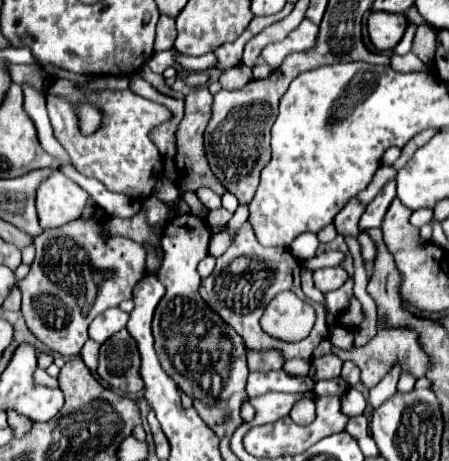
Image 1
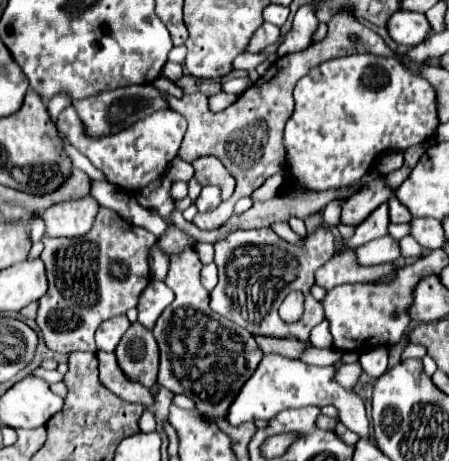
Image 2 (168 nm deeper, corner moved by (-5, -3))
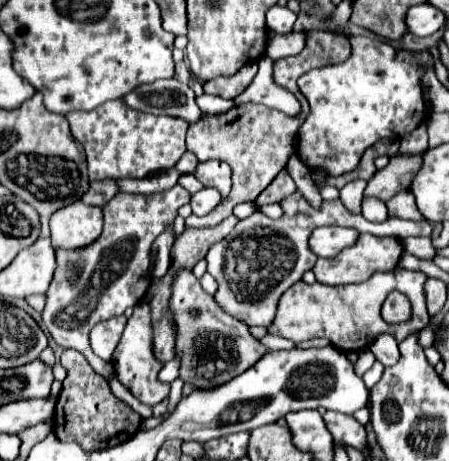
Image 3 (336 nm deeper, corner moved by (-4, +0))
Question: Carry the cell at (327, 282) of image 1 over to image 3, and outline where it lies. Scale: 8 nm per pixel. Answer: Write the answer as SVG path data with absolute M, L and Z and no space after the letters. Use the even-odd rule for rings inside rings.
M361 235L359 243L355 243L353 247L347 247L345 251L341 251L339 255L331 257L331 259L317 259L313 273L317 277L319 283L323 285L345 285L345 283L363 283L367 281L373 273L377 271L393 271L397 267L397 261L403 253L403 247L399 243L399 239L393 237L373 237L373 235Z

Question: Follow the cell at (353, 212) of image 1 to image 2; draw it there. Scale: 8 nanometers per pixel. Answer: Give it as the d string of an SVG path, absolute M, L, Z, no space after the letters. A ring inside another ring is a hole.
M376 176L374 182L366 184L360 192L350 196L342 206L342 222L358 226L364 218L368 218L380 204L390 200L394 196L394 190L386 186L386 180L382 176Z

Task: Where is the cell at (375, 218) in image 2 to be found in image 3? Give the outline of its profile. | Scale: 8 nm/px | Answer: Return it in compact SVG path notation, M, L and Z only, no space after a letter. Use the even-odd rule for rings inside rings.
M319 227L311 233L309 245L313 253L319 257L335 257L345 247L355 245L359 239L357 229L345 229L345 227Z

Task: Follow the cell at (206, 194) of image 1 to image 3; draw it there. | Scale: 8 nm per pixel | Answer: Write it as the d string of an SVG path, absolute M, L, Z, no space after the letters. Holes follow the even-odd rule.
M205 187L199 193L191 195L191 207L193 207L195 215L207 215L207 213L211 213L219 205L219 201L221 201L221 195L213 187Z

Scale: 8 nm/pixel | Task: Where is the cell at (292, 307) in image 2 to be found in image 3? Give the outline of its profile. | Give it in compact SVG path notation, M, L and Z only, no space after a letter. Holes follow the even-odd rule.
M397 267L389 273L375 273L371 279L357 283L357 285L305 285L303 281L291 285L279 299L279 309L273 325L267 329L271 335L279 335L285 339L291 339L293 343L301 343L305 339L313 337L327 337L333 347L349 353L349 351L361 351L371 345L373 339L377 339L383 333L393 335L397 341L403 341L405 337L419 333L427 323L427 307L425 307L425 295L423 295L423 283L427 275L421 271L407 271L403 267ZM399 289L405 293L413 305L411 319L399 325L389 325L381 319L381 305L385 297Z

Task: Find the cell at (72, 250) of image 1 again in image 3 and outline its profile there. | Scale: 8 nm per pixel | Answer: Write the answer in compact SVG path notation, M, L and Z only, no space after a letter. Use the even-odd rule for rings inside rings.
M181 185L151 197L117 193L103 205L103 233L93 243L81 249L55 249L57 269L47 291L43 323L57 345L83 353L91 367L103 377L113 371L113 363L93 355L89 333L99 321L123 315L127 307L135 307L147 293L153 279L149 259L151 243L167 223L175 221L177 209L189 203L189 197L189 191Z

